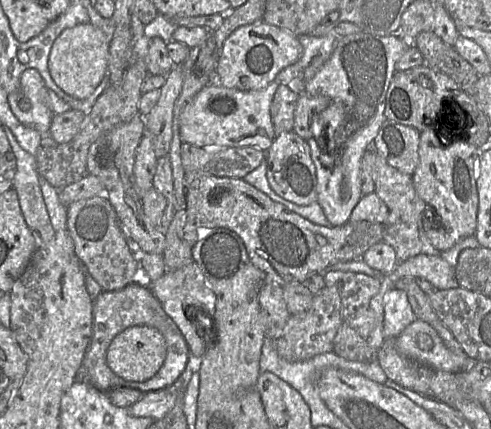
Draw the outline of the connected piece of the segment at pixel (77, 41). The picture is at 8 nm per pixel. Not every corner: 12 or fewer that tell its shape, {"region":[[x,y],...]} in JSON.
{"region":[[90,22],[54,41],[48,69],[69,96],[107,78],[110,37]]}

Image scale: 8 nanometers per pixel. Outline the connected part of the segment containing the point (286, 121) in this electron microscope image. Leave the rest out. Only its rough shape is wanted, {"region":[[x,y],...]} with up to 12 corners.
{"region":[[279,84],[271,103],[277,134],[293,130],[299,94]]}

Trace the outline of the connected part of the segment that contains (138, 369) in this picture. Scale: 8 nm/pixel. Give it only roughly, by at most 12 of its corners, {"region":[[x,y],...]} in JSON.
{"region":[[132,326],[112,340],[107,364],[124,380],[144,382],[161,368],[159,330]]}

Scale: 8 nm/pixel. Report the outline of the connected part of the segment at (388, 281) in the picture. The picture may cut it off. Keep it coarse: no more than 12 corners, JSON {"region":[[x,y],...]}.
{"region":[[418,254],[384,274],[379,292],[414,277],[434,289],[458,287],[455,266],[441,256]]}

